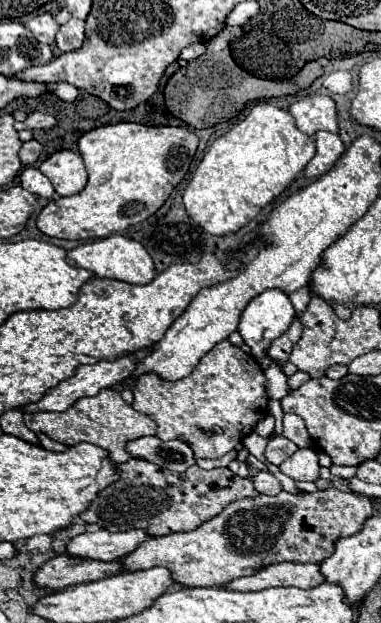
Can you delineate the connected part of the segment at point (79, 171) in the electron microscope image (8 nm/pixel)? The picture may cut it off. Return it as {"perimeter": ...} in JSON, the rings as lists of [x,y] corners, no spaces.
{"perimeter":[[[72,150],[54,152],[48,160],[40,164],[40,172],[50,178],[58,196],[78,194],[88,182],[88,172],[82,156]]]}

